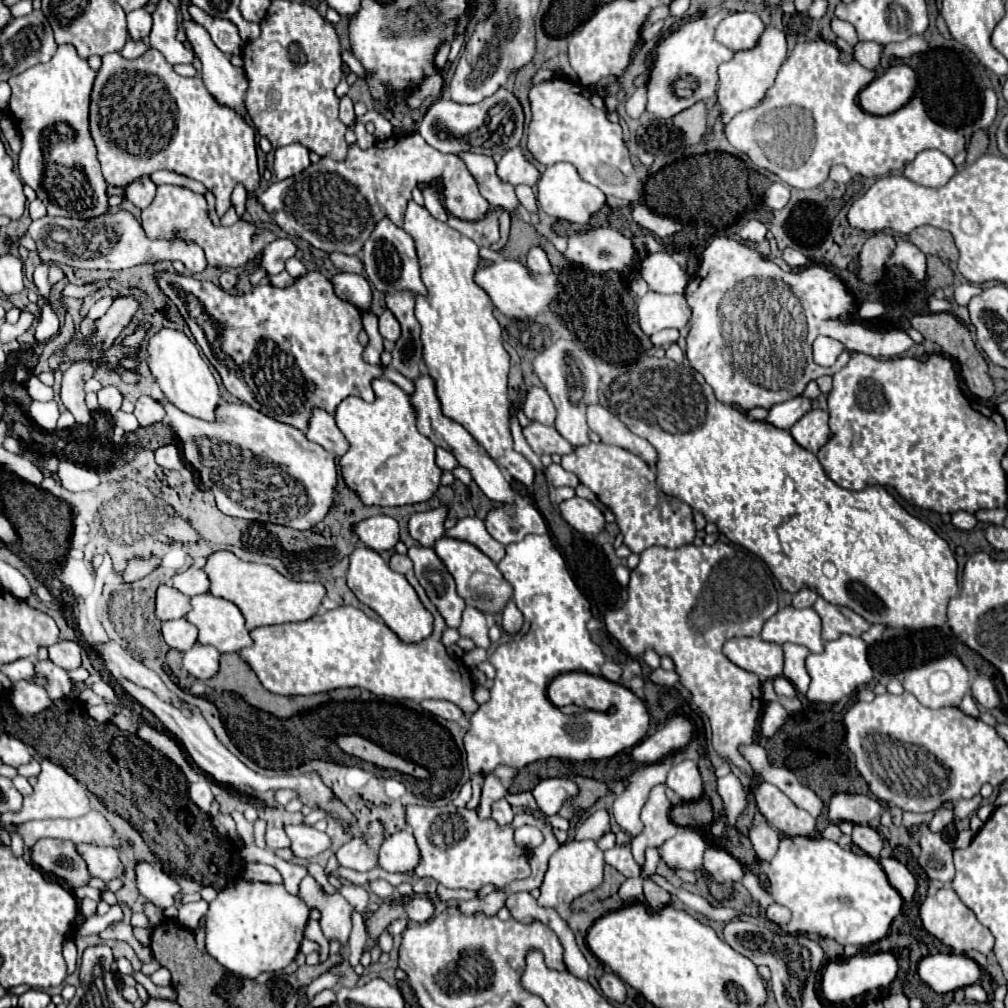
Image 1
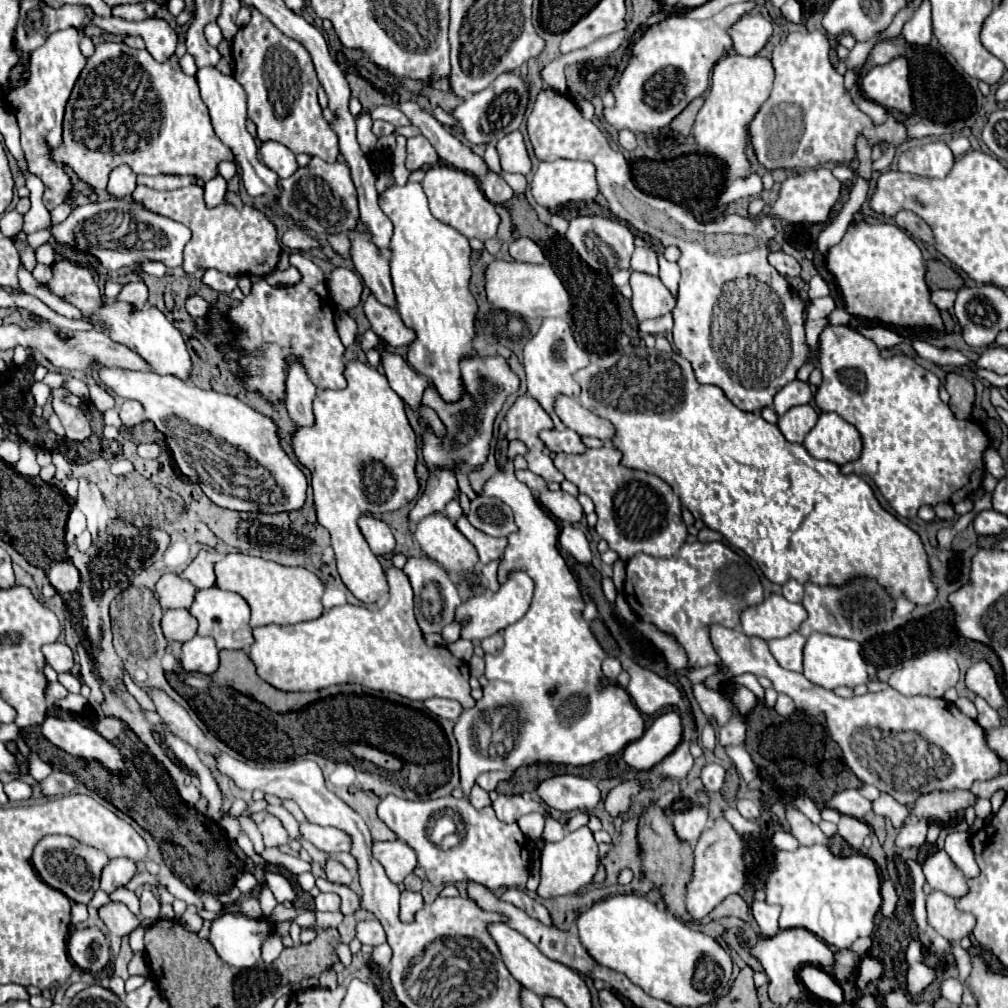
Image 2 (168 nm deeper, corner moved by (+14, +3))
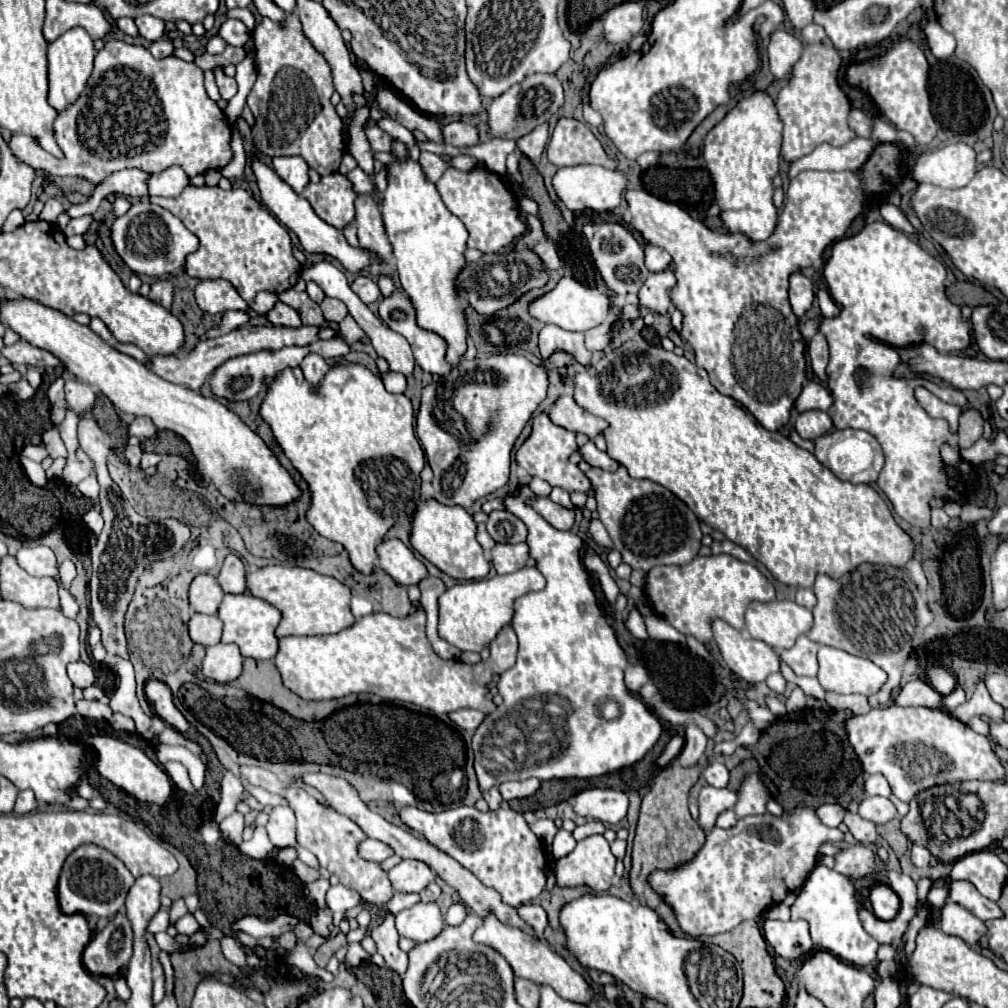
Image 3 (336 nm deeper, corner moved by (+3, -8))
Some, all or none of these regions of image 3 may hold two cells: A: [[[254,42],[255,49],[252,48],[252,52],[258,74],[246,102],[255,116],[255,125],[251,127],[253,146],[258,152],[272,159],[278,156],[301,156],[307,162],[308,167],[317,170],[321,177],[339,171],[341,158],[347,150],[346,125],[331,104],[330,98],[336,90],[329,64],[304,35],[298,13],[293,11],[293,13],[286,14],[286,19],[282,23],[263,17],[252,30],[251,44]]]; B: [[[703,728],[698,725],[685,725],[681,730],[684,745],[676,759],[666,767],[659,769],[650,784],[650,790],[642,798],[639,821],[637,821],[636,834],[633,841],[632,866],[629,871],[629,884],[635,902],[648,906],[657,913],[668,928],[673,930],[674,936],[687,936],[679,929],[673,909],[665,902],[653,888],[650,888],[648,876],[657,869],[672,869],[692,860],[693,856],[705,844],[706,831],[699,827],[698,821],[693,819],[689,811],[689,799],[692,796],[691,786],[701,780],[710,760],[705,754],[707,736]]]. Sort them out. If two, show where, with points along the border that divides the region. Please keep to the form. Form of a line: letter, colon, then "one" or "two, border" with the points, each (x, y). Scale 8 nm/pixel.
A: one
B: two, border (706, 757), (701, 758), (692, 766), (681, 766), (676, 759)

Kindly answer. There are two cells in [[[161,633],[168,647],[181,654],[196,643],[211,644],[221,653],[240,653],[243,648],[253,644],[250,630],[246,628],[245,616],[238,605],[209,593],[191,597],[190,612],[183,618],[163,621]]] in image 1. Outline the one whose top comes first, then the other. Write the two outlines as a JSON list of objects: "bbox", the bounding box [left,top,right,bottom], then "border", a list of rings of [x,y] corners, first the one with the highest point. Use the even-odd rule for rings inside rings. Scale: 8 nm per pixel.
[{"bbox":[185,593,253,653],"border":[[[209,593],[191,597],[191,610],[185,618],[198,628],[197,643],[211,644],[221,653],[240,653],[243,648],[250,647],[253,640],[250,630],[246,628],[245,616],[233,602]]]},{"bbox":[161,617,198,654],"border":[[[185,617],[163,621],[161,633],[168,647],[181,654],[197,643],[198,628]]]}]

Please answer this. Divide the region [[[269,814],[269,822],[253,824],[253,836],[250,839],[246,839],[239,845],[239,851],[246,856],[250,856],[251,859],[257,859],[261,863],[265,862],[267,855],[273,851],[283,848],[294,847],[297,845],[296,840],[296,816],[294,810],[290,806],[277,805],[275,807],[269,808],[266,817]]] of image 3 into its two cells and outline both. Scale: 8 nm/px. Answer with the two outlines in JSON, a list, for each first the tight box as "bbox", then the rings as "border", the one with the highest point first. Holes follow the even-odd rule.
[{"bbox":[264,805,297,849],"border":[[[277,805],[275,807],[269,808],[266,817],[269,814],[269,822],[264,822],[264,828],[266,828],[266,834],[269,836],[269,840],[273,843],[274,849],[283,849],[294,847],[297,845],[296,840],[296,816],[294,814],[294,810],[290,808],[290,806],[286,805]]]},{"bbox":[239,824,275,863],"border":[[[253,824],[253,836],[250,839],[246,839],[239,845],[239,851],[246,856],[250,856],[251,859],[257,859],[261,863],[265,862],[267,855],[275,850],[273,843],[270,842],[269,836],[266,834],[266,828],[264,824]]]}]

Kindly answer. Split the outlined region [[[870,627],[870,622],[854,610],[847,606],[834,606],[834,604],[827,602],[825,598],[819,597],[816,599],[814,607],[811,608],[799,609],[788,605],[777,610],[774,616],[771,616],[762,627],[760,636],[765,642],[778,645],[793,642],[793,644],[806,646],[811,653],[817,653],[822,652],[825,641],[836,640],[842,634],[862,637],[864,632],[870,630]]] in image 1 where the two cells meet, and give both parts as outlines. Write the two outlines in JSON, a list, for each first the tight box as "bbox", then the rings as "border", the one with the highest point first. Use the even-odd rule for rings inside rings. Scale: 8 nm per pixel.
[{"bbox":[813,597,870,641],"border":[[[819,597],[813,608],[821,618],[821,636],[824,641],[836,640],[842,634],[862,637],[864,632],[870,630],[870,622],[847,606],[834,606]]]},{"bbox":[762,605,824,653],"border":[[[788,605],[775,612],[764,624],[762,640],[783,645],[786,642],[806,646],[811,653],[822,652],[824,640],[821,636],[821,618],[811,608],[794,608]]]}]

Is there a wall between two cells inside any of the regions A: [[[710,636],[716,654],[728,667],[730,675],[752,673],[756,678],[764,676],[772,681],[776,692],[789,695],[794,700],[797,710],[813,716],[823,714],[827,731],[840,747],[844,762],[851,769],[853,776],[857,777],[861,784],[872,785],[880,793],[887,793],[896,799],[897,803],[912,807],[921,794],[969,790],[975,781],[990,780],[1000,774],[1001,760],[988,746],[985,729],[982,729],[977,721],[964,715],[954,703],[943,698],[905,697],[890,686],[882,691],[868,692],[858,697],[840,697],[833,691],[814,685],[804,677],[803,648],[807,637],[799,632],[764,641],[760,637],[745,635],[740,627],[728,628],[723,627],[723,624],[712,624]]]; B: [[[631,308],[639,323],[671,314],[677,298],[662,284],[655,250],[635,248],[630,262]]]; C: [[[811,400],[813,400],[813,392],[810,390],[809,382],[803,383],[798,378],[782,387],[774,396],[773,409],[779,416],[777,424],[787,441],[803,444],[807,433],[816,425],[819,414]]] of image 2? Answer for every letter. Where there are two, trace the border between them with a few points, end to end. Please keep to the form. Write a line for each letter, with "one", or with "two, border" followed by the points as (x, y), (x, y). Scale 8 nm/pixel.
A: two, border (767, 641), (773, 658), (783, 668), (802, 672)
B: two, border (631, 271), (646, 272), (658, 276)
C: two, border (810, 403), (792, 406), (779, 416)

